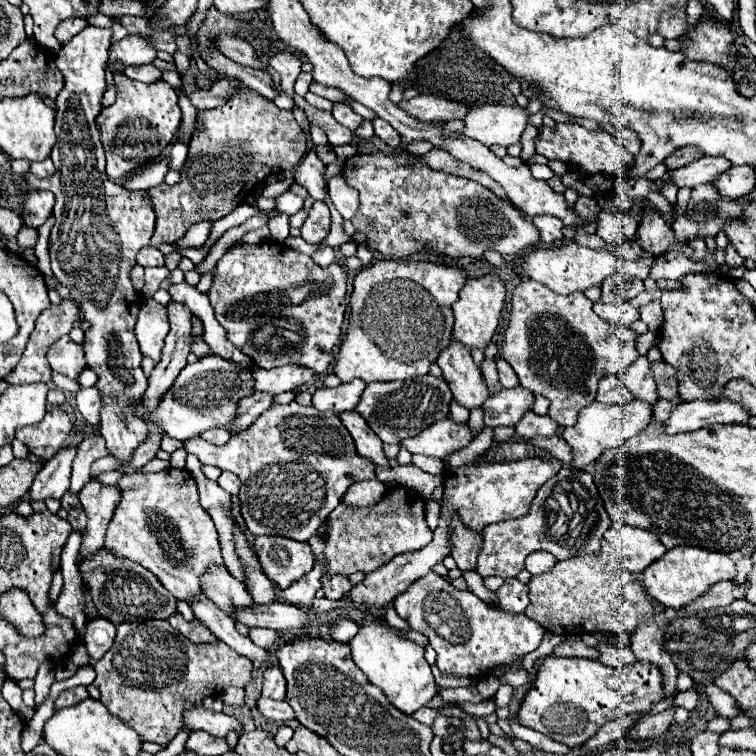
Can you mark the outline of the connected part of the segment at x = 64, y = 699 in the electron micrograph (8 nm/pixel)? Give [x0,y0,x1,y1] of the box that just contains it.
[55,686,89,710]

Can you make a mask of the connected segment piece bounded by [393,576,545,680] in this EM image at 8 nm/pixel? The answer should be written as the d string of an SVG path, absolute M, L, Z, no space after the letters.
M423 576L419 580L415 580L415 584L411 584L403 594L399 594L393 600L393 606L395 606L397 614L403 620L409 622L409 626L413 630L417 630L417 632L421 632L429 638L433 650L437 652L435 666L443 674L453 674L453 676L459 676L459 678L479 680L479 678L487 676L489 672L493 672L497 666L509 664L517 656L525 656L527 652L535 650L545 636L543 626L539 626L537 622L533 622L525 614L509 614L509 612L503 612L497 606L489 606L481 598L477 598L473 592L453 588L445 578Z

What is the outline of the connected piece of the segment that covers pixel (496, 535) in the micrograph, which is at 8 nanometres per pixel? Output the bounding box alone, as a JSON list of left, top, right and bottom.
[477,466,611,578]

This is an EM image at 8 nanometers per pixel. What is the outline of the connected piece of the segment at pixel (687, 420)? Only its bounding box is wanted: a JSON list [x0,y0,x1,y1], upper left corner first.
[665,400,749,434]

